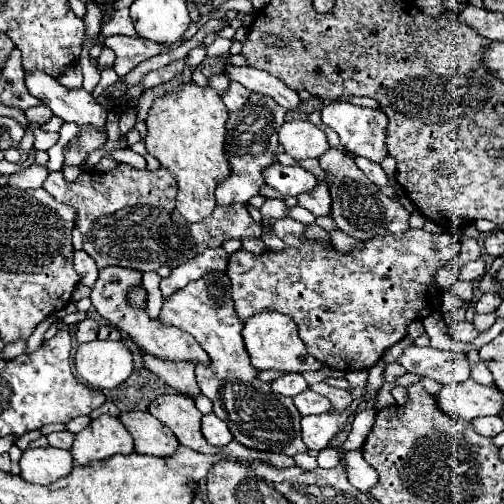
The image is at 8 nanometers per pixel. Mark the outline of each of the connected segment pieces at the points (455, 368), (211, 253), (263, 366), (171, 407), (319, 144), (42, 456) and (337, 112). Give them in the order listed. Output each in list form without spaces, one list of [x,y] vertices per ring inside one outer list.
[[[408,346],[398,362],[412,374],[432,378],[440,384],[452,384],[452,382],[464,382],[470,378],[470,366],[468,358],[462,352],[440,352],[432,346],[418,348]]]
[[[224,248],[204,250],[202,254],[194,256],[186,264],[174,268],[172,274],[160,282],[160,290],[164,296],[170,296],[172,292],[184,288],[188,282],[200,278],[202,274],[210,270],[226,270],[226,266],[228,266],[228,254]]]
[[[260,312],[246,320],[242,330],[244,344],[248,348],[248,354],[252,358],[252,364],[256,370],[280,370],[280,372],[308,372],[308,370],[320,370],[322,364],[308,354],[302,338],[298,336],[298,328],[292,318],[280,314],[280,312]]]
[[[160,396],[148,406],[148,412],[168,426],[182,446],[204,454],[222,452],[204,440],[200,432],[202,414],[190,396]]]
[[[288,120],[278,128],[278,142],[284,146],[284,152],[296,160],[320,158],[330,146],[326,134],[308,120]]]
[[[28,448],[20,458],[20,476],[30,484],[54,484],[74,468],[72,454],[60,448]]]
[[[332,102],[322,108],[322,122],[330,126],[338,136],[340,144],[354,156],[364,156],[376,164],[380,164],[386,156],[386,114],[382,110],[372,110],[372,108],[362,108],[354,106],[350,102]]]

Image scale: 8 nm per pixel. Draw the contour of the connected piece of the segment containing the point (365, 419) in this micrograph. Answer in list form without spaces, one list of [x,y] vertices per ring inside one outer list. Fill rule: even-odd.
[[[368,408],[368,410],[362,410],[354,416],[354,422],[352,422],[352,432],[348,436],[354,436],[354,438],[348,438],[342,446],[342,452],[346,450],[358,450],[362,448],[372,424],[374,424],[374,416],[376,416],[376,410],[374,408]]]

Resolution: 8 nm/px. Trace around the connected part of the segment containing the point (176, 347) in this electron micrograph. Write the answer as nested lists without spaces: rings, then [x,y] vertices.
[[[108,266],[108,268],[100,270],[100,276],[90,294],[90,300],[92,300],[94,308],[100,312],[100,316],[110,320],[118,330],[126,332],[150,356],[158,356],[158,358],[166,358],[166,360],[174,360],[174,362],[192,362],[194,366],[210,364],[210,358],[206,356],[206,352],[186,332],[166,326],[160,320],[150,320],[146,310],[136,310],[126,304],[126,292],[130,292],[130,288],[138,286],[142,282],[140,278],[142,278],[142,274],[138,274],[136,270],[130,270],[130,268]]]

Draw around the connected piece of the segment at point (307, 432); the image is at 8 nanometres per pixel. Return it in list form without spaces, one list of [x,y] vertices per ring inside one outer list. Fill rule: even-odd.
[[[353,400],[350,410],[342,414],[318,414],[302,418],[302,440],[306,442],[310,452],[318,452],[330,444],[330,440],[344,428],[346,418],[358,408],[360,400]]]

